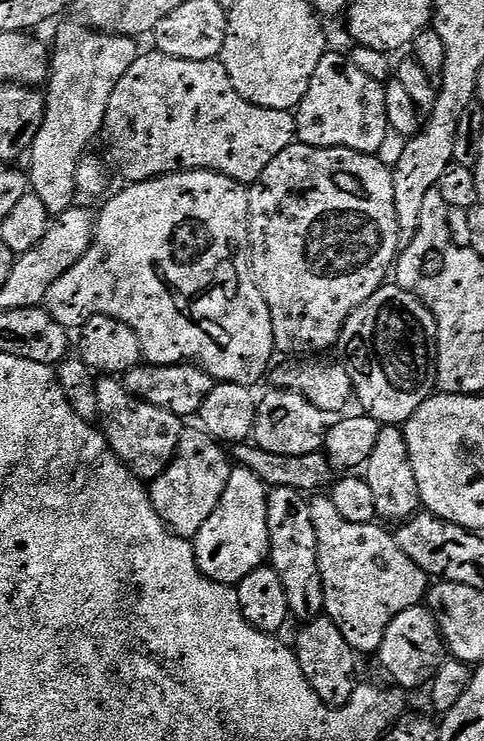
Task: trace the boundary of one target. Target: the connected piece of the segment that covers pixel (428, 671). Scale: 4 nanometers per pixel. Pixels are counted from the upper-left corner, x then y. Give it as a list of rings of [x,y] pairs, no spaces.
[[[417,606],[410,610],[402,610],[390,626],[386,626],[386,638],[382,638],[382,646],[378,653],[380,664],[389,676],[391,683],[401,690],[420,688],[429,683],[446,659],[446,645],[436,619],[426,606]]]

